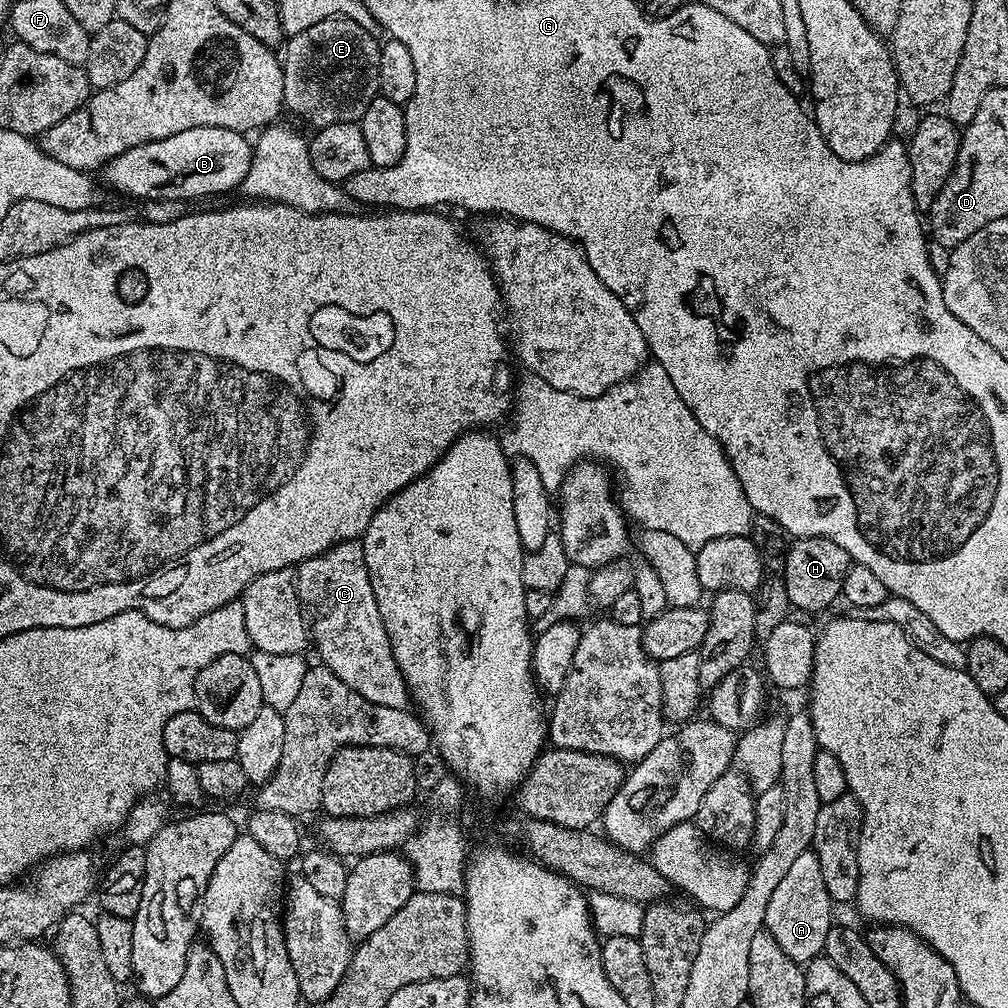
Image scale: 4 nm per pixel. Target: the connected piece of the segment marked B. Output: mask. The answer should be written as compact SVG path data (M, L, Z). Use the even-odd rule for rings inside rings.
M191 127L158 141L134 147L110 160L104 168L107 182L138 200L182 200L235 191L252 161L253 145L240 132L226 127Z

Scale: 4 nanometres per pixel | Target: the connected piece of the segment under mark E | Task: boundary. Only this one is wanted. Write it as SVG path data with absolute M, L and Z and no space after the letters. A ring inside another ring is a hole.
M344 16L330 17L307 27L300 34L287 37L283 45L282 63L284 65L284 108L294 115L301 116L313 129L334 126L338 122L359 122L366 114L366 106L375 96L380 95L378 82L378 62L380 61L381 41L375 40L373 33L363 29Z

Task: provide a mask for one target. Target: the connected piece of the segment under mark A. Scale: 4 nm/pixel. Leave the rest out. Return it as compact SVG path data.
M809 850L803 852L799 858L794 858L790 870L774 889L770 903L766 905L763 931L768 932L774 938L774 942L778 942L778 946L782 948L782 954L786 954L796 964L806 966L823 953L826 946L826 934L830 934L834 923L832 911L834 911L834 905L830 894L826 894L826 882L822 882L822 868L818 866L815 852Z

